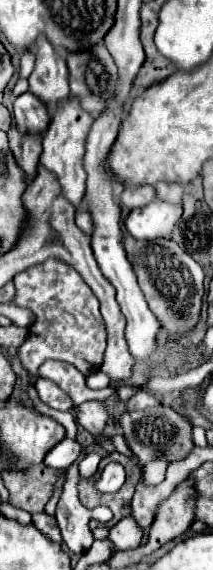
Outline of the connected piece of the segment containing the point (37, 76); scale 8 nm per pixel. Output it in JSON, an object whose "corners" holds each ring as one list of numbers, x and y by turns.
{"corners":[[39,38,35,70,29,76,29,92,33,92,47,106,55,106,69,98,67,62,49,42,43,42,43,38]]}

